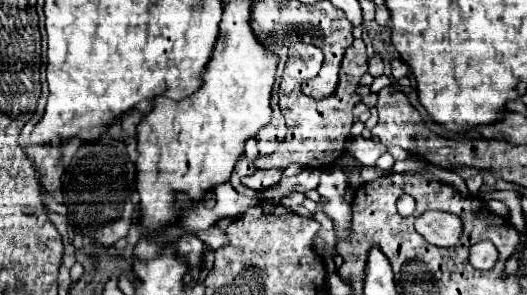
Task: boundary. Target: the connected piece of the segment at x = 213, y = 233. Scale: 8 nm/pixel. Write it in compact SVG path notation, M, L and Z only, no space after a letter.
M211 225L211 227L205 229L205 231L193 231L193 235L195 235L199 241L203 241L203 245L205 245L205 247L203 247L203 259L205 259L205 253L207 253L207 251L217 251L217 249L229 245L227 233L221 231L217 225Z

